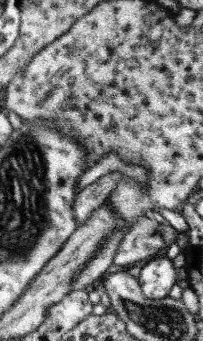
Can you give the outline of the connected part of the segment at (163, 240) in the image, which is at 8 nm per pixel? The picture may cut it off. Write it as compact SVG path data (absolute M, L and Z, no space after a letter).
M148 215L140 216L121 237L112 265L130 265L130 263L136 263L136 261L142 261L142 259L148 259L148 257L164 256L164 250L171 243L178 244L180 249L185 249L187 235L184 235L183 232L177 232L168 223L160 224Z

